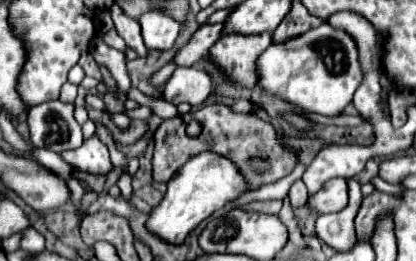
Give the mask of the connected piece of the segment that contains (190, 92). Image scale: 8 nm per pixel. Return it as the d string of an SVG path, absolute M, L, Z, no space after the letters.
M200 66L176 68L174 76L164 84L164 98L172 104L188 102L200 106L208 96L214 94L214 82Z

